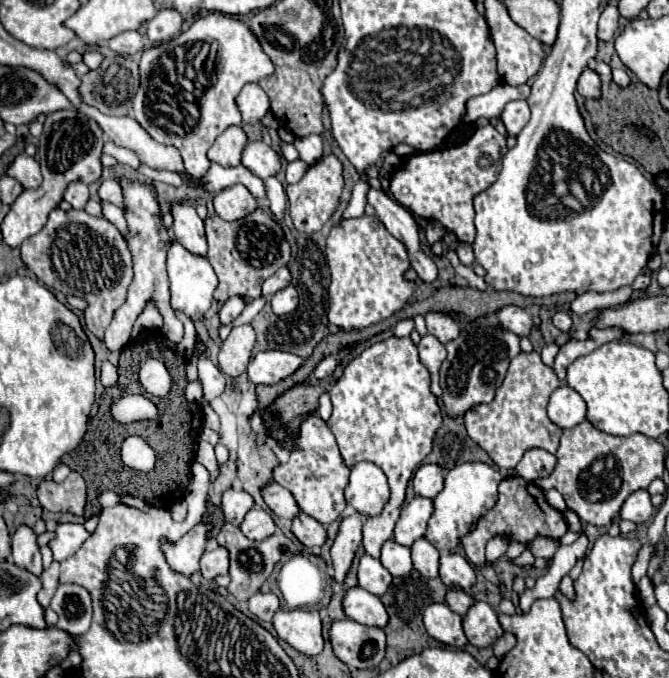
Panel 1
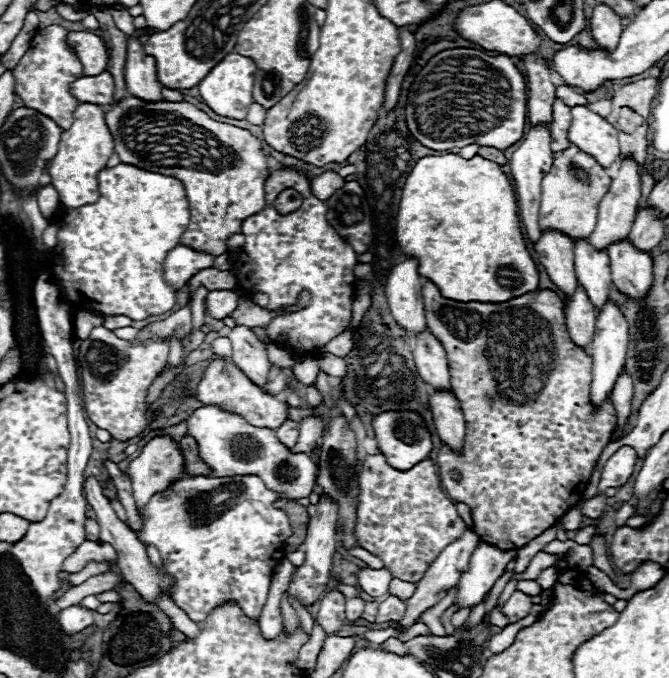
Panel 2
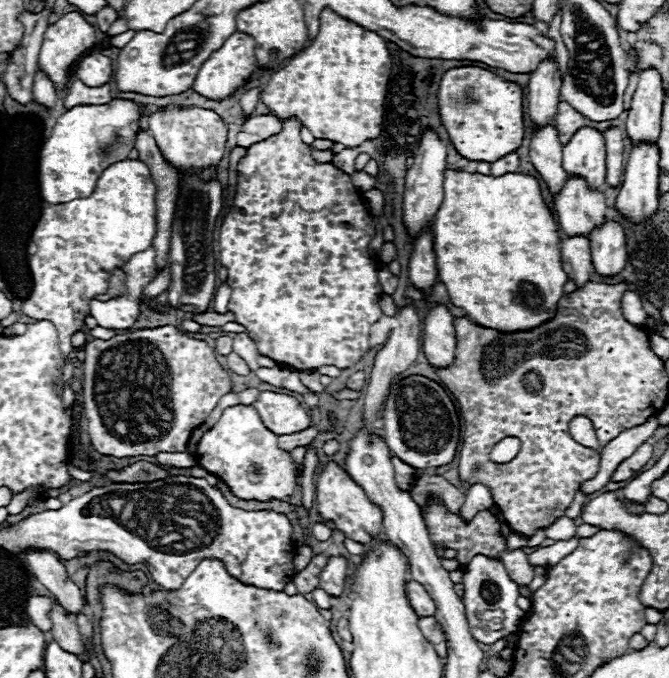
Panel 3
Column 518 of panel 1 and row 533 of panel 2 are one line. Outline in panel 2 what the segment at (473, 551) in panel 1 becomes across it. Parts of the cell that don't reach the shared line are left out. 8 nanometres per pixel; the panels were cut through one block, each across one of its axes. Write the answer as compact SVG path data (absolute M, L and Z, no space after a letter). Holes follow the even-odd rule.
M426 280L422 284L422 296L424 296L424 310L426 310L426 324L428 328L434 332L434 336L440 340L442 348L448 354L448 368L450 368L450 384L452 390L456 394L456 398L460 400L460 408L464 414L464 422L466 422L466 436L464 436L464 446L460 450L460 454L456 454L454 450L450 450L446 444L442 446L442 450L438 452L438 474L442 480L444 490L448 492L448 496L454 502L464 502L470 506L472 510L472 520L474 520L474 530L480 536L482 542L494 544L502 550L514 550L520 548L524 544L528 544L530 540L534 540L536 536L540 536L544 530L548 530L550 526L554 526L556 522L560 522L560 518L568 512L568 508L576 506L590 482L592 470L596 466L596 460L600 458L602 450L610 444L610 434L614 432L616 426L616 410L612 404L612 394L606 398L606 402L596 410L594 404L590 402L590 386L592 386L592 356L586 354L584 348L578 348L572 340L570 334L566 330L566 322L564 322L564 300L554 292L554 290L536 290L536 292L528 292L524 296L512 298L508 302L502 304L484 304L484 302L456 302L450 298L444 298L438 290L436 284L432 284L430 280ZM458 468L462 472L462 482L454 482L450 478L450 470Z

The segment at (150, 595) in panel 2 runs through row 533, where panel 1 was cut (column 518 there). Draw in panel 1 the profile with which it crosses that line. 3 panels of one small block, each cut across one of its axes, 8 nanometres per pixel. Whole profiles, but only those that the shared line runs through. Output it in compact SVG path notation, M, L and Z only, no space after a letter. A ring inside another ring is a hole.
M514 100L514 102L506 104L506 108L504 108L500 118L502 118L508 134L520 134L522 126L530 118L530 108L528 108L526 100Z

